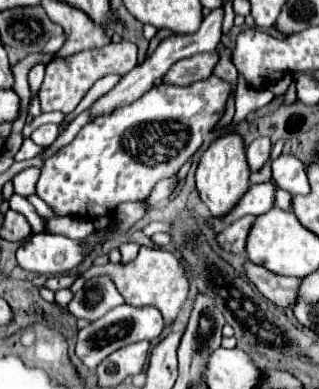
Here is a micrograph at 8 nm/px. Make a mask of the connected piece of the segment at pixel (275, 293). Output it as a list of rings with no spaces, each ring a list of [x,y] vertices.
[[[245,262],[243,266],[245,276],[249,282],[255,284],[255,288],[275,306],[291,306],[291,298],[295,298],[295,290],[299,288],[299,278],[289,276],[277,276],[269,270],[263,270],[261,266],[255,266],[251,262]]]

